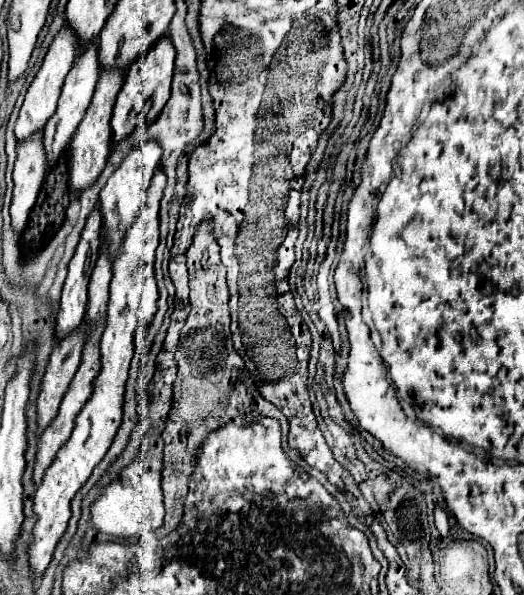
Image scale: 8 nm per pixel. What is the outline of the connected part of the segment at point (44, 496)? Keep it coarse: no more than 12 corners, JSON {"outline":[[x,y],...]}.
{"outline":[[157,171],[113,265],[101,371],[33,497],[31,577],[121,425],[133,337],[159,291]]}

